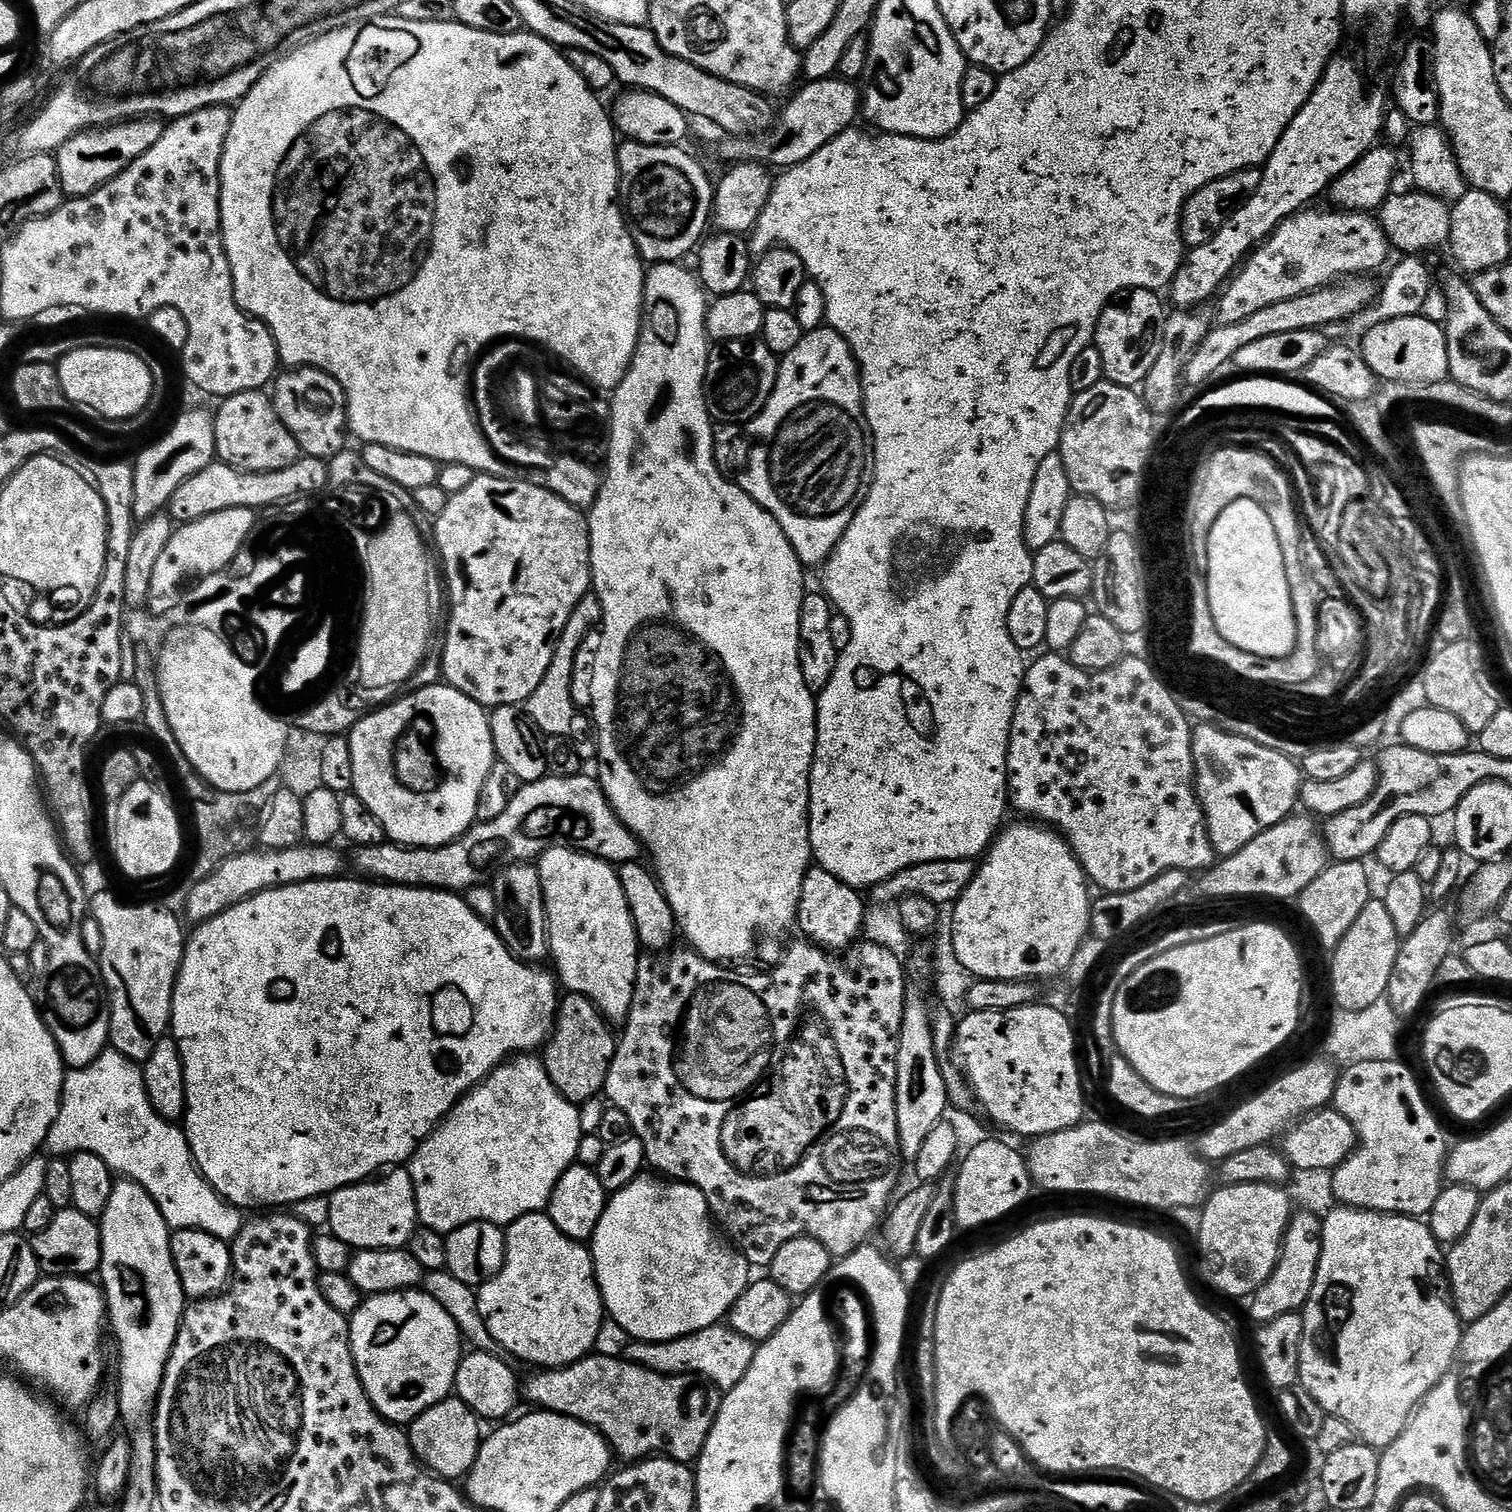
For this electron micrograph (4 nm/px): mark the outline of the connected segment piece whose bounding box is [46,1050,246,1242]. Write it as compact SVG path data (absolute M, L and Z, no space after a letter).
M106 1050L94 1062L84 1068L73 1068L65 1075L58 1118L54 1118L46 1148L56 1158L68 1158L78 1152L98 1154L98 1158L102 1158L102 1162L106 1162L108 1169L117 1177L133 1180L146 1189L169 1229L193 1228L229 1242L242 1230L245 1213L223 1200L204 1179L192 1158L183 1127L171 1120L164 1120L156 1113L144 1085L143 1067L120 1052Z

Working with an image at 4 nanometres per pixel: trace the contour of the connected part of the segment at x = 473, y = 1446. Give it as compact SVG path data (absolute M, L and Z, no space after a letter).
M449 1398L438 1401L412 1421L406 1435L412 1443L416 1459L429 1472L449 1482L456 1482L459 1481L459 1476L460 1479L467 1477L478 1458L482 1443L480 1424L482 1425L481 1417L477 1416L470 1406L466 1406L466 1402L459 1398Z

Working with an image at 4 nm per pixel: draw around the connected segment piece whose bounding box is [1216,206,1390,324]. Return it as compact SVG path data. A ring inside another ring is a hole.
M1316 206L1309 207L1307 210L1301 210L1294 216L1289 216L1284 223L1276 227L1276 231L1255 249L1245 259L1242 267L1229 279L1226 287L1219 293L1218 301L1220 305L1217 306L1216 312L1219 323L1233 324L1234 322L1242 322L1242 318L1250 318L1250 314L1258 314L1258 310L1266 310L1266 306L1274 306L1274 302L1286 302L1290 298L1298 298L1302 294L1307 292L1313 292L1316 288L1327 288L1329 284L1335 284L1345 278L1351 278L1354 276L1362 276L1365 278L1371 277L1372 272L1376 272L1384 263L1388 260L1388 252L1390 253L1390 245L1388 243L1388 235L1384 233L1384 228L1380 225L1379 219L1375 215L1367 212L1345 212L1343 210L1331 210L1332 212L1319 212Z

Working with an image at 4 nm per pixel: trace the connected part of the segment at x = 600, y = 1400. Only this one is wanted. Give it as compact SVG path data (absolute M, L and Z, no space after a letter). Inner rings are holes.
M589 1354L565 1368L537 1371L537 1376L530 1377L525 1384L523 1381L523 1399L525 1396L537 1409L557 1412L596 1428L608 1441L608 1447L624 1462L635 1462L657 1454L687 1465L699 1460L720 1408L721 1397L714 1391L713 1385L695 1374L666 1376L663 1372L643 1368L628 1358L619 1360L616 1356L596 1355Z

